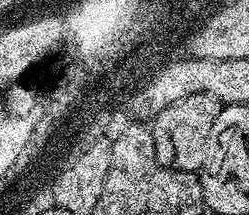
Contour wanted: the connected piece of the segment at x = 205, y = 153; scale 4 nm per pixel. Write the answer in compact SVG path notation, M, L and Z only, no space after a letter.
M197 93L187 95L186 98L179 99L178 102L173 102L169 106L163 107L159 110L155 116L152 118L151 121L151 128L153 131L153 138L155 139L155 155L159 159L159 163L163 167L167 167L168 169L174 169L175 171L183 171L184 173L197 173L201 168L207 164L210 160L209 158L209 149L211 153L211 146L214 144L215 141L215 119L219 119L219 111L221 110L222 103L220 99L218 99L215 95L207 94L207 93Z

